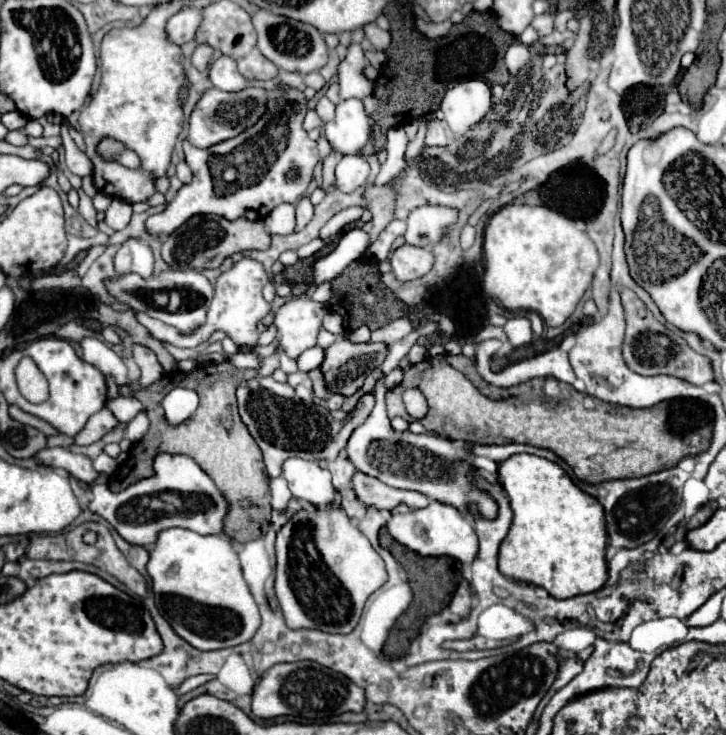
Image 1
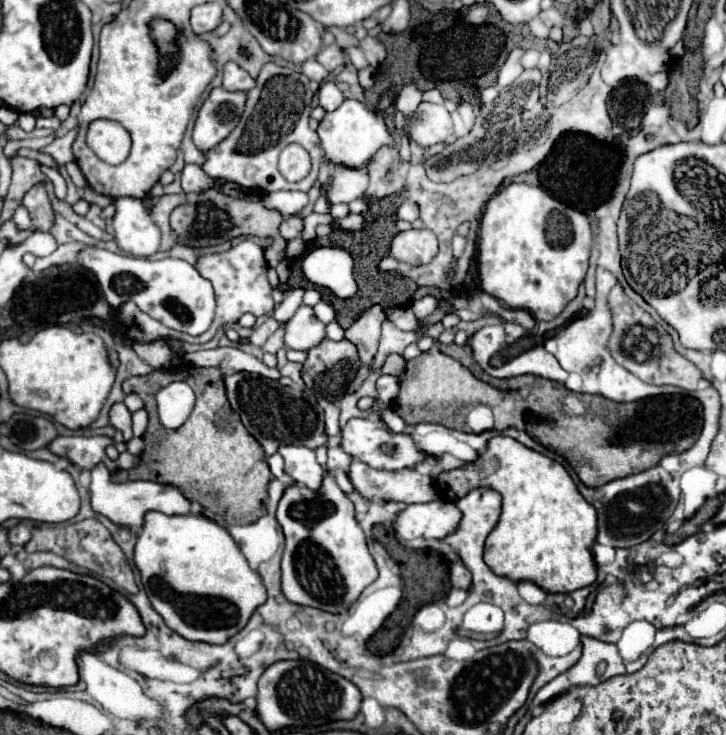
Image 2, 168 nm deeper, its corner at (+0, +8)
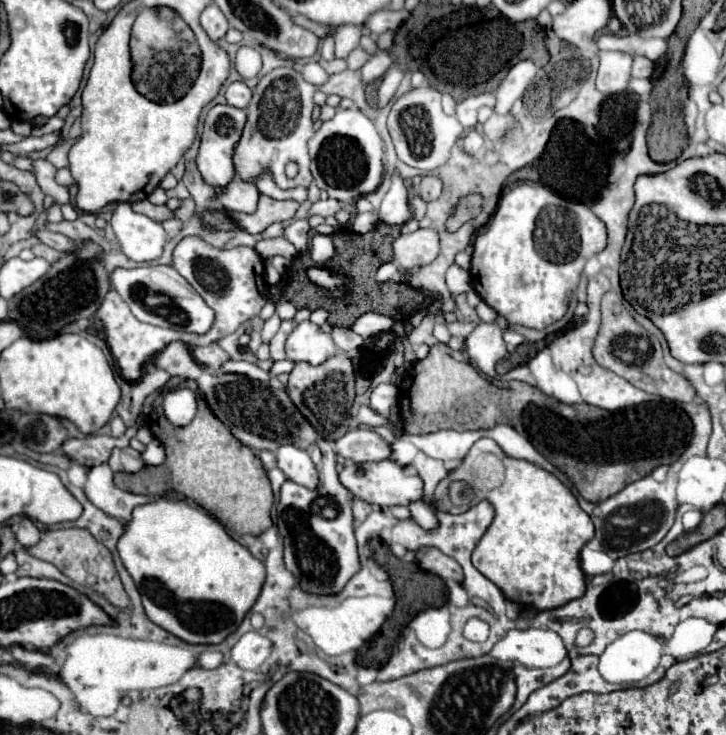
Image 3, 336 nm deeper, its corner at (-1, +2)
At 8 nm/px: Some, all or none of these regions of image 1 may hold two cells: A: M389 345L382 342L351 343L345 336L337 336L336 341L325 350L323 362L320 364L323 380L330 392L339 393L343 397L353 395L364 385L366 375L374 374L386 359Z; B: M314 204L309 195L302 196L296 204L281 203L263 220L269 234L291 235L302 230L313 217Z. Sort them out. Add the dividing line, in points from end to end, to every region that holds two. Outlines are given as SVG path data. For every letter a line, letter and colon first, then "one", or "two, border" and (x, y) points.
A: one
B: two, border (295, 204), (295, 218), (295, 231)

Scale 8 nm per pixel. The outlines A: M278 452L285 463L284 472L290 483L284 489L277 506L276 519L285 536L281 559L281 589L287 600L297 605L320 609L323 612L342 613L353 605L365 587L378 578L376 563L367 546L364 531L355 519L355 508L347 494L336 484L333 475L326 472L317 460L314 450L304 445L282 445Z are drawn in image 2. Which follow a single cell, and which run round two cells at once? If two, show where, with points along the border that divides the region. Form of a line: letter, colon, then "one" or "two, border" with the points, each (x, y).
A: two, border (327, 473), (316, 490), (301, 483), (292, 482)

